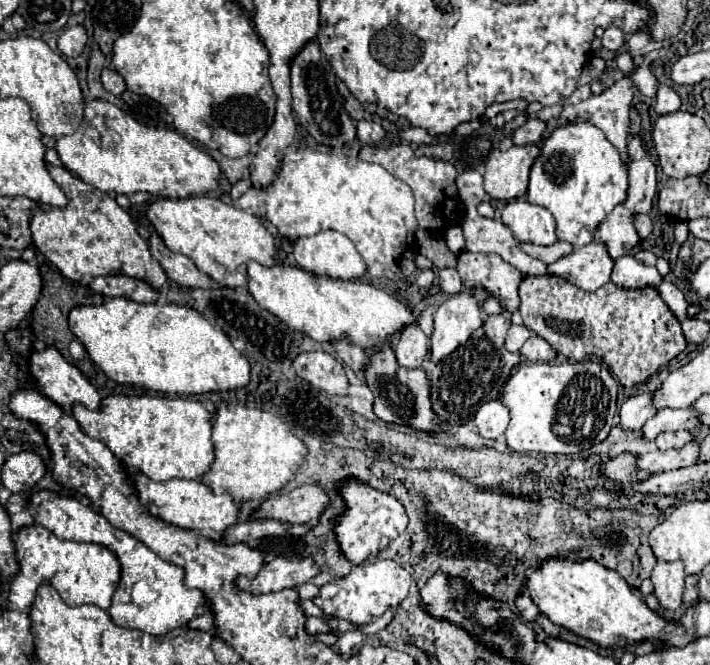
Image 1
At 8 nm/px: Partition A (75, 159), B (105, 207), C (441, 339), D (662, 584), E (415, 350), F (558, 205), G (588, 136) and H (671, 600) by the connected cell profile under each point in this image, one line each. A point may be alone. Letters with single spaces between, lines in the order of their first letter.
A
B
C
D H
E
F G

